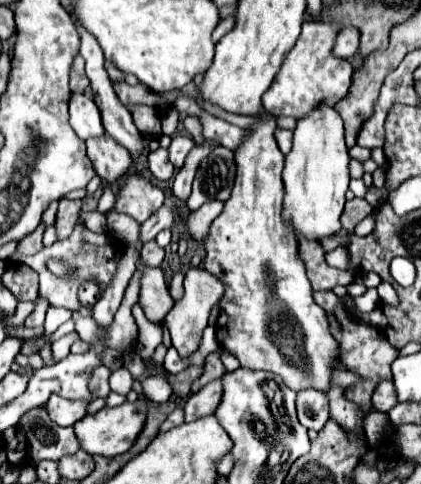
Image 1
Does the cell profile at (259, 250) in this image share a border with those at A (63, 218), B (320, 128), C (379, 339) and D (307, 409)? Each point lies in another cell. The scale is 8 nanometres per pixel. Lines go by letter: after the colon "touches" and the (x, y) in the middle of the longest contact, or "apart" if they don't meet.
A: apart
B: touches (283, 200)
C: touches (328, 326)
D: touches (313, 388)

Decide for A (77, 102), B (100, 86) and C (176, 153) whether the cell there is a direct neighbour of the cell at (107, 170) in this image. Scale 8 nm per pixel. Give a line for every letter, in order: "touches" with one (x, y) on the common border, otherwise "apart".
A: touches (95, 137)
B: touches (120, 144)
C: apart

